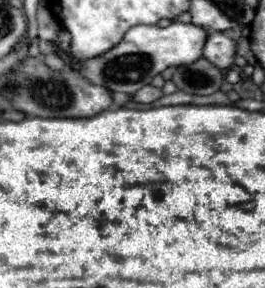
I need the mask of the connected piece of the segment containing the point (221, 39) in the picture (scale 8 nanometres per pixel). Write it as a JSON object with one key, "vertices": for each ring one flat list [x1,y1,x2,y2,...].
{"vertices":[[213,31,209,35,203,49,203,57,207,57,213,65,219,65,219,69,231,69,235,65,235,55,237,55,235,39,219,31]]}

